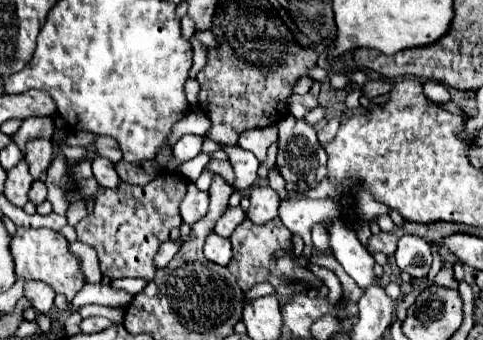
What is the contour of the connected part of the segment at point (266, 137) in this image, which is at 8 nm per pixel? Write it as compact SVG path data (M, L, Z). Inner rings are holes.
M272 124L267 128L247 130L239 138L239 146L245 150L251 150L260 162L263 162L267 156L269 144L277 140L277 125Z

